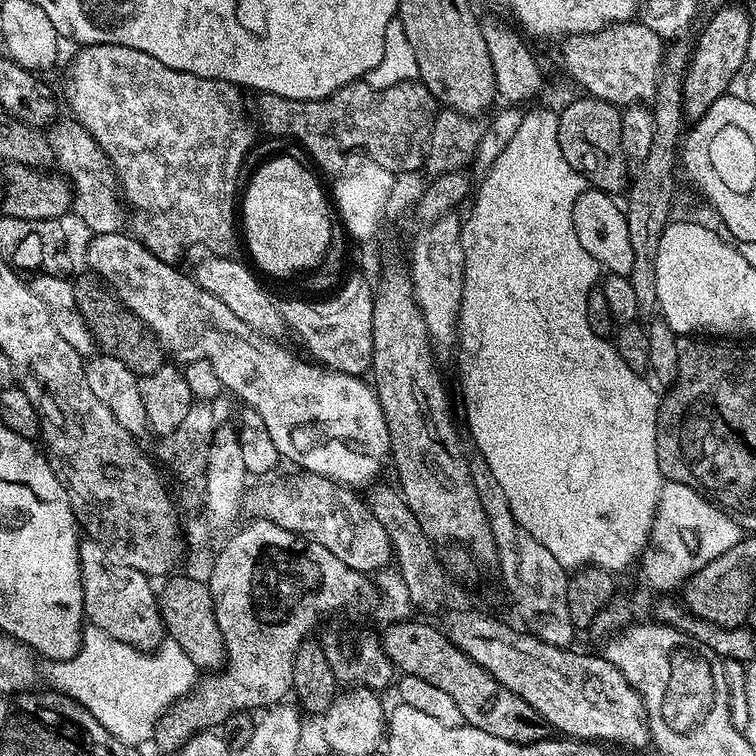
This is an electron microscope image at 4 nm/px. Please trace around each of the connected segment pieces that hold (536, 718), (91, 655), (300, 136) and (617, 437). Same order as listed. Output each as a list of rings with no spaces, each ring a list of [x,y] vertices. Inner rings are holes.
[[[420,620],[392,624],[385,630],[384,636],[379,637],[379,646],[385,659],[403,675],[422,678],[422,682],[430,682],[430,686],[438,686],[438,690],[450,694],[458,710],[462,710],[465,725],[477,727],[508,742],[532,744],[549,739],[549,725],[545,724],[538,710],[530,706],[530,702],[518,698],[514,690],[506,690],[502,682],[478,666],[478,662],[471,660],[434,625],[423,624]]]
[[[94,627],[87,629],[86,643],[77,656],[49,663],[47,667],[57,693],[82,705],[114,738],[129,746],[144,744],[155,737],[158,725],[165,719],[164,711],[195,686],[198,676],[186,650],[171,638],[153,652],[141,652]]]
[[[416,80],[389,88],[371,88],[367,82],[347,84],[321,100],[291,100],[270,92],[261,92],[255,99],[254,116],[260,119],[261,126],[268,128],[272,136],[289,136],[304,144],[314,159],[327,158],[333,132],[342,147],[361,148],[371,163],[395,174],[424,168],[428,130],[438,115],[437,101],[432,99],[427,86]]]
[[[536,108],[525,111],[522,118],[522,124],[515,131],[514,138],[506,145],[506,150],[498,155],[498,160],[490,166],[489,170],[479,181],[480,189],[475,189],[474,200],[476,196],[476,205],[472,208],[468,220],[463,221],[462,246],[464,247],[464,289],[462,290],[462,302],[460,303],[460,314],[458,317],[458,353],[460,352],[460,380],[468,387],[468,428],[472,431],[472,436],[476,440],[492,440],[492,448],[486,441],[480,440],[476,444],[478,451],[484,455],[482,460],[483,467],[487,468],[496,478],[496,484],[502,490],[502,494],[506,498],[506,502],[510,502],[510,510],[514,514],[514,518],[518,518],[518,522],[522,526],[522,530],[526,530],[526,534],[534,534],[534,538],[538,538],[538,542],[542,542],[542,546],[546,546],[546,550],[550,550],[550,554],[554,554],[554,558],[558,563],[569,570],[579,570],[585,566],[594,568],[603,568],[605,572],[619,574],[623,568],[628,568],[637,563],[643,556],[645,548],[648,546],[648,539],[652,537],[652,523],[656,517],[656,507],[658,506],[658,498],[664,490],[666,483],[660,474],[658,466],[658,450],[656,449],[656,426],[660,422],[660,402],[661,397],[656,396],[657,389],[641,373],[630,370],[630,366],[626,366],[626,362],[622,362],[622,358],[618,354],[615,343],[611,339],[594,334],[594,330],[590,330],[590,322],[586,322],[586,298],[590,294],[592,288],[597,287],[598,281],[602,276],[602,269],[597,264],[596,259],[590,254],[586,254],[586,250],[582,250],[582,242],[578,242],[578,234],[574,234],[574,222],[572,221],[572,204],[586,191],[586,181],[582,174],[578,174],[578,170],[574,170],[574,166],[570,166],[570,162],[566,162],[566,154],[562,154],[562,146],[558,146],[558,122],[559,115],[555,111],[551,112],[548,108]]]

